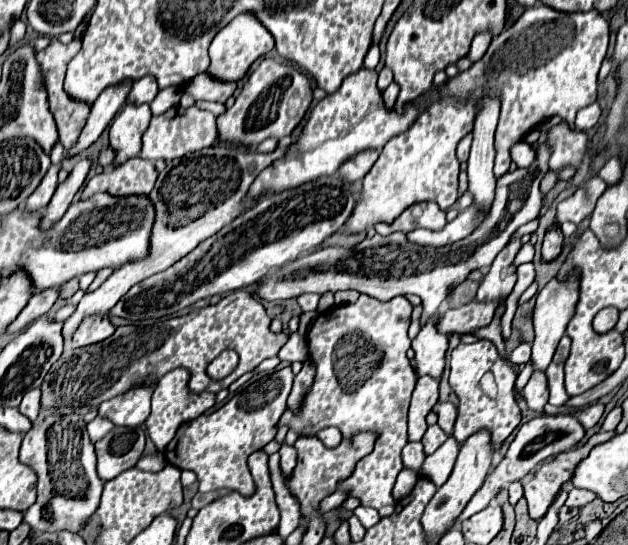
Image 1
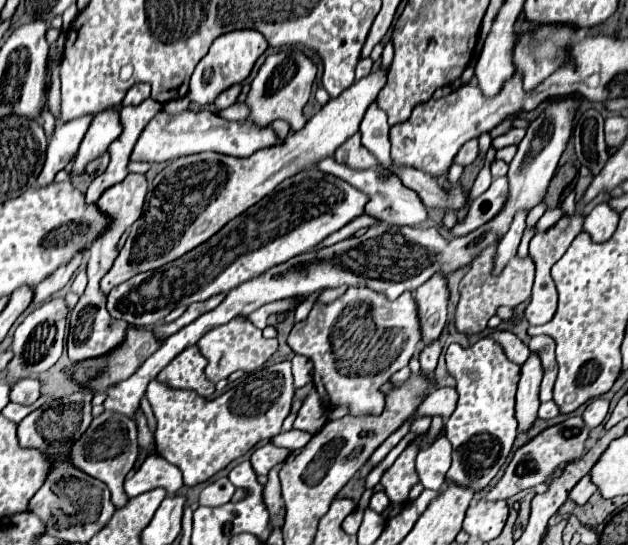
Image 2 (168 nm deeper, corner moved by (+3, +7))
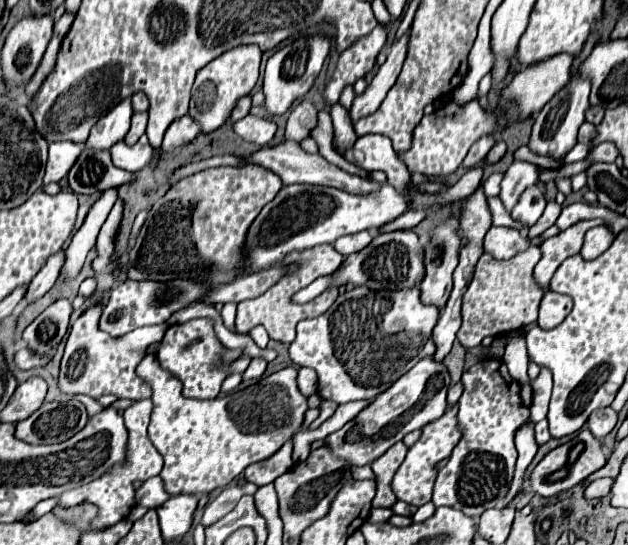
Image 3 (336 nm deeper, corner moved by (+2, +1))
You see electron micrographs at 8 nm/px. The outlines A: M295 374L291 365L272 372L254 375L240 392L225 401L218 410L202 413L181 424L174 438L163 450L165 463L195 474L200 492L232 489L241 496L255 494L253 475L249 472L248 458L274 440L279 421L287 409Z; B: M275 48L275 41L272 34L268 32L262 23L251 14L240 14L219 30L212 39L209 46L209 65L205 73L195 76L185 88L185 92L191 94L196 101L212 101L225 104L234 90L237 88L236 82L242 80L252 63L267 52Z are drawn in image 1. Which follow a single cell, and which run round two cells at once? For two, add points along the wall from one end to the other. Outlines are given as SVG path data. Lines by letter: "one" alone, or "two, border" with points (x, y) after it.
A: one
B: two, border (204, 73), (220, 81), (233, 81), (235, 83)

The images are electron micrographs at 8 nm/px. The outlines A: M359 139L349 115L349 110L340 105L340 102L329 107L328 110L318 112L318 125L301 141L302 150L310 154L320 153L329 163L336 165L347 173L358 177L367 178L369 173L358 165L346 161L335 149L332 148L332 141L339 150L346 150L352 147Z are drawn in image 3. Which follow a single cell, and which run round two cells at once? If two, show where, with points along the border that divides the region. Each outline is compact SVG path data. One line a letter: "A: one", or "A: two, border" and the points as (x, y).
A: two, border (328, 110), (333, 124), (333, 137), (335, 139)

